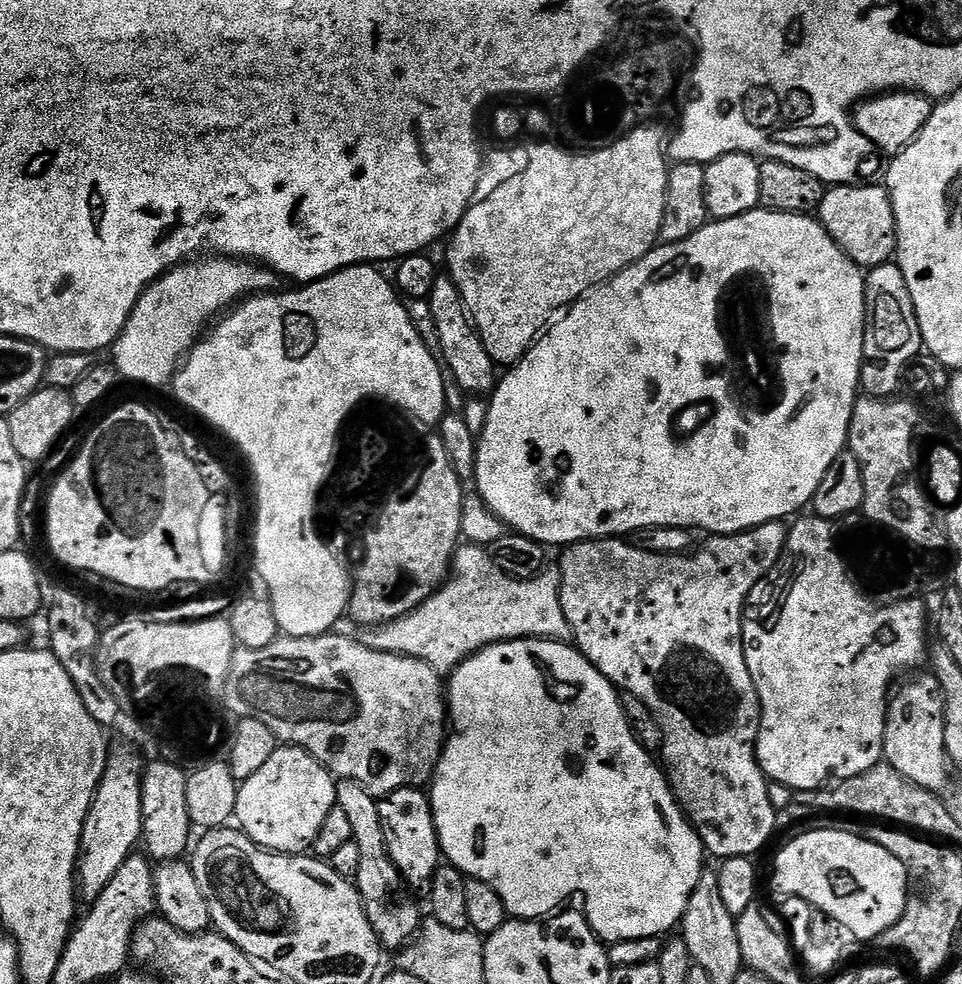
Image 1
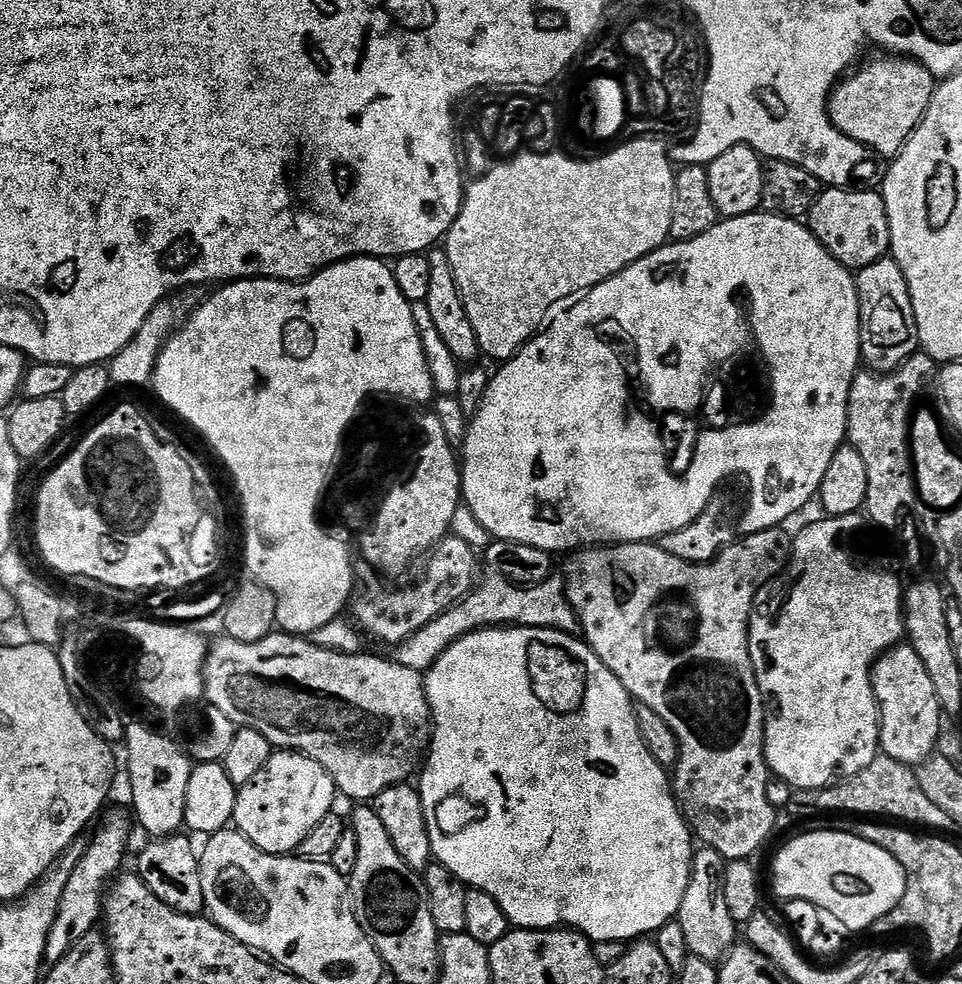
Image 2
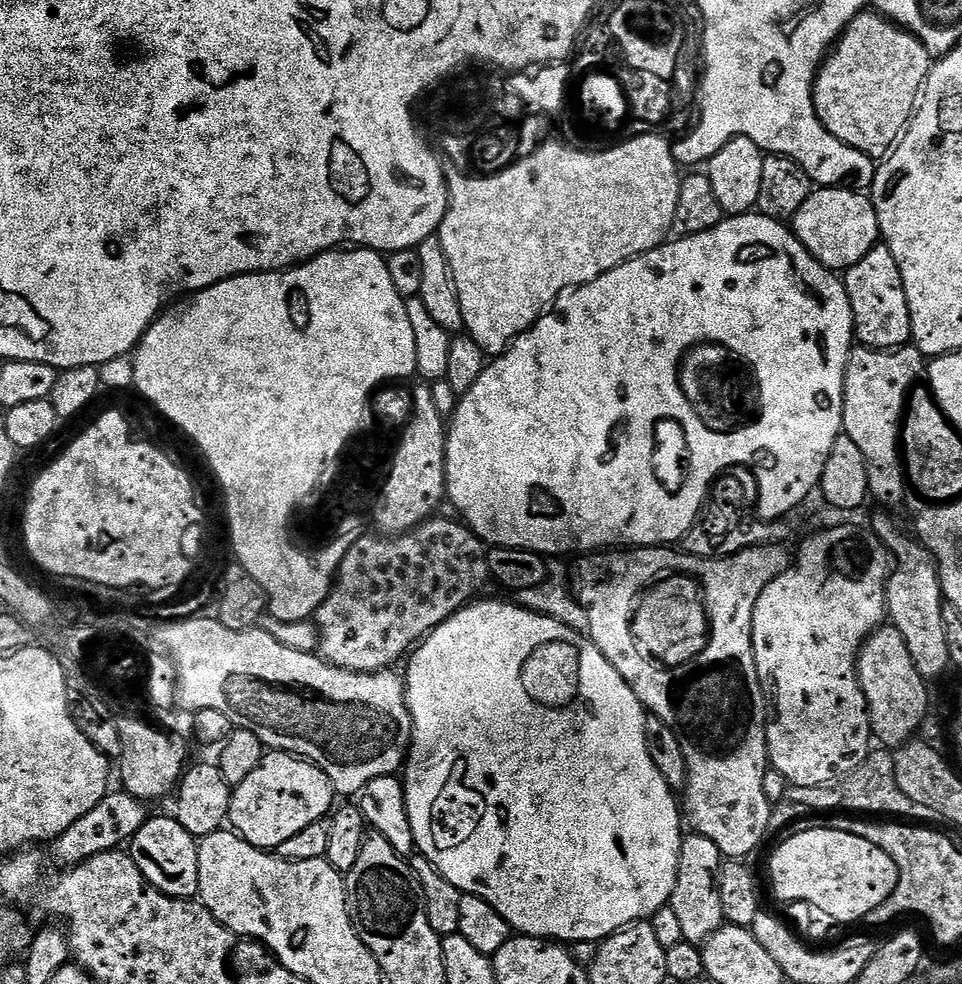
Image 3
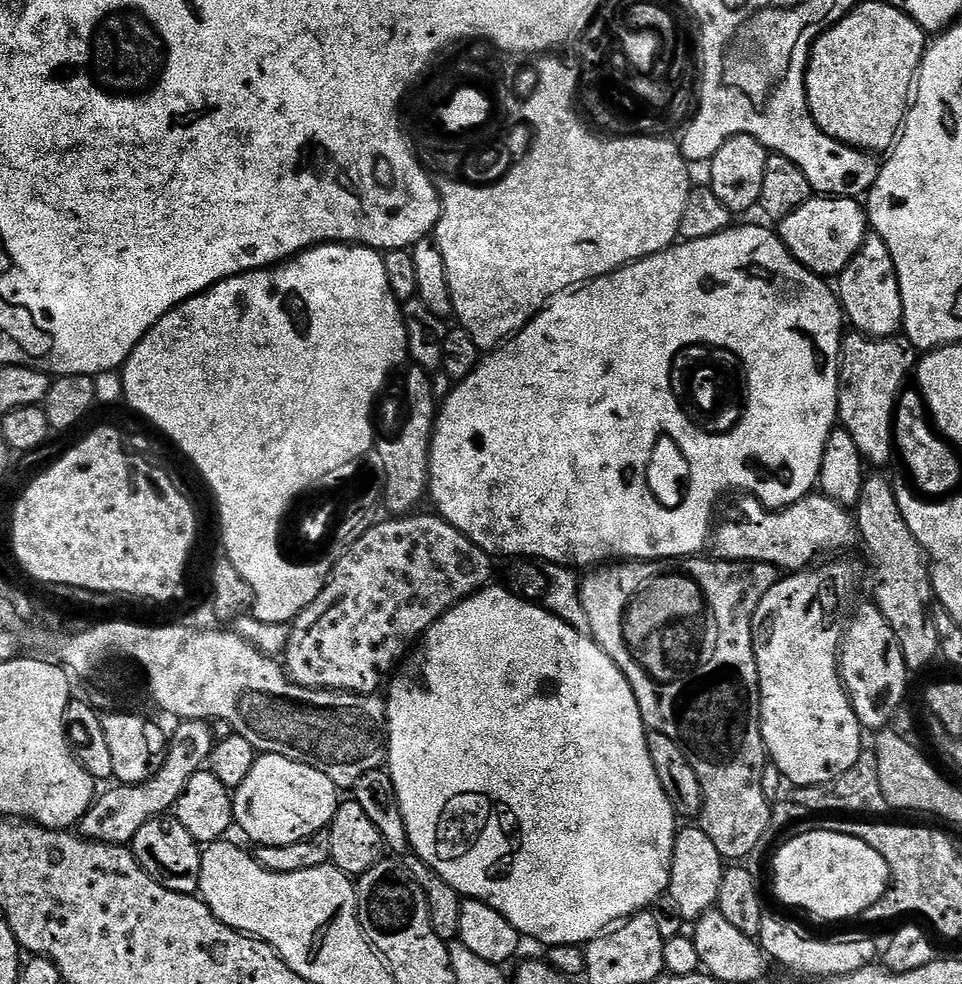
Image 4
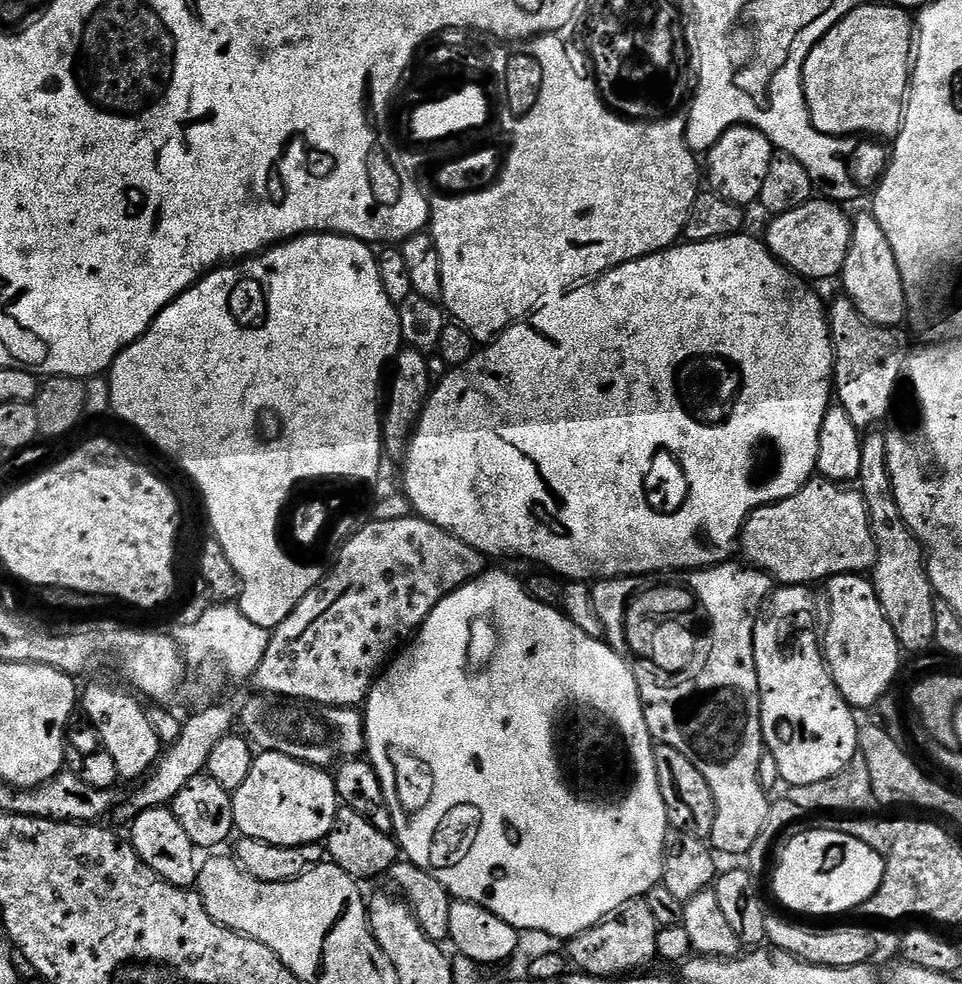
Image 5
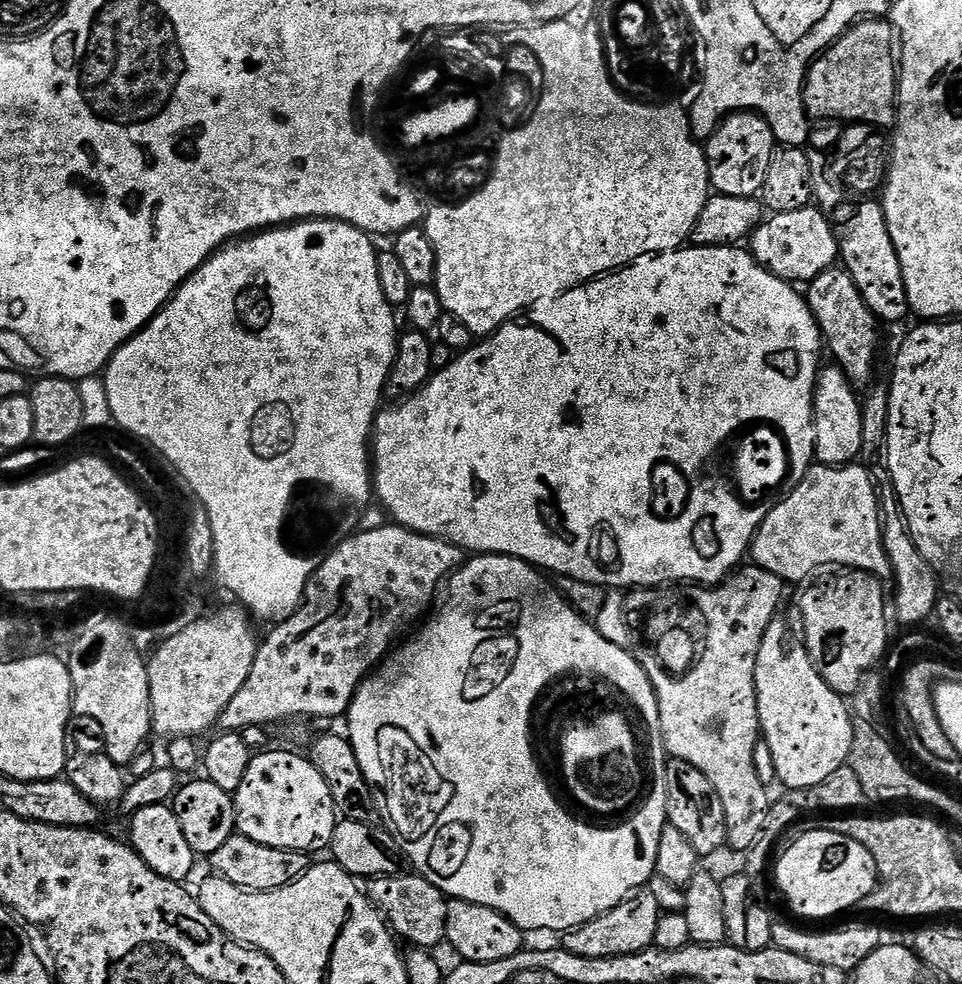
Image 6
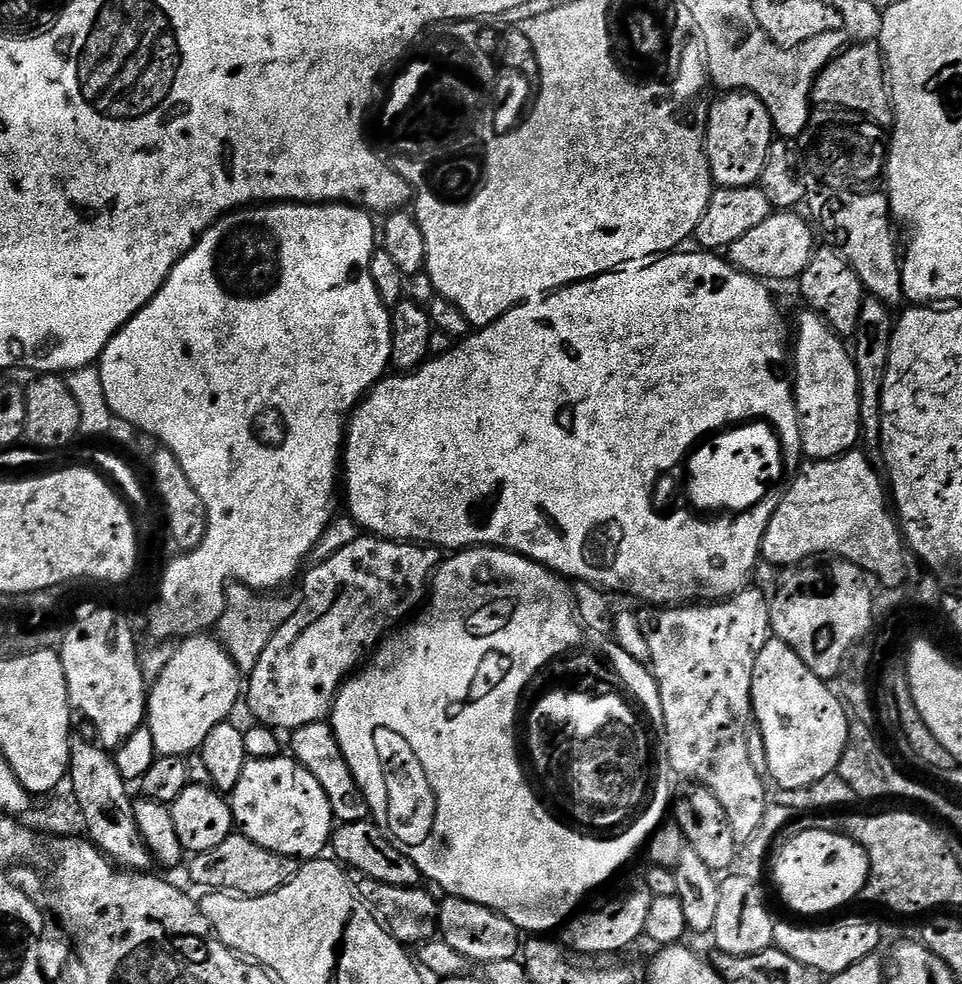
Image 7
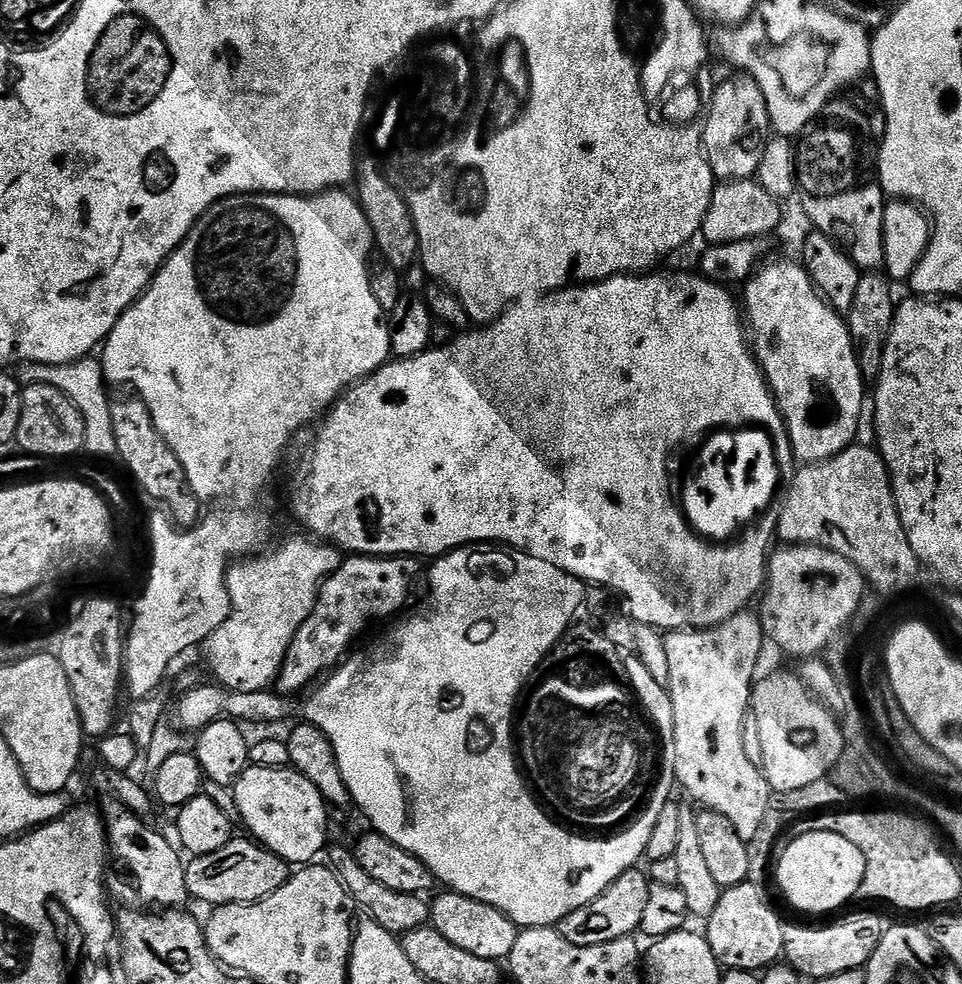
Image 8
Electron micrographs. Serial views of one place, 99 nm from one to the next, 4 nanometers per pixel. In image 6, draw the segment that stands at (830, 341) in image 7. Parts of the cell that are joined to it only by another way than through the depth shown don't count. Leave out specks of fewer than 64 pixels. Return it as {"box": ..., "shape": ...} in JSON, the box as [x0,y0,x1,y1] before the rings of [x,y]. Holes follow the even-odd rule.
{"box":[815,366,864,466],"shape":[[[835,366],[825,367],[823,371],[821,371],[817,382],[816,382],[816,402],[815,402],[815,409],[816,409],[816,454],[815,459],[819,461],[821,464],[831,464],[833,466],[843,466],[845,464],[850,464],[861,459],[864,447],[862,446],[862,400],[861,397],[858,395],[856,397],[857,389],[853,387],[853,385],[848,383],[848,379],[846,378],[846,374],[841,368]]]}

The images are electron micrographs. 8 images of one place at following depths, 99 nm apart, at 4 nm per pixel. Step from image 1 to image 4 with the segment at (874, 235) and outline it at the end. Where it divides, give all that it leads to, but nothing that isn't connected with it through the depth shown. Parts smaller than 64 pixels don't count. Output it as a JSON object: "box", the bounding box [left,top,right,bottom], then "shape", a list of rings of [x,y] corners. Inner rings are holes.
{"box":[778,196,870,278],"shape":[[[822,196],[807,200],[794,214],[779,221],[778,231],[784,245],[812,272],[825,278],[839,277],[858,254],[864,239],[870,235],[868,213],[859,199],[847,196]]]}

